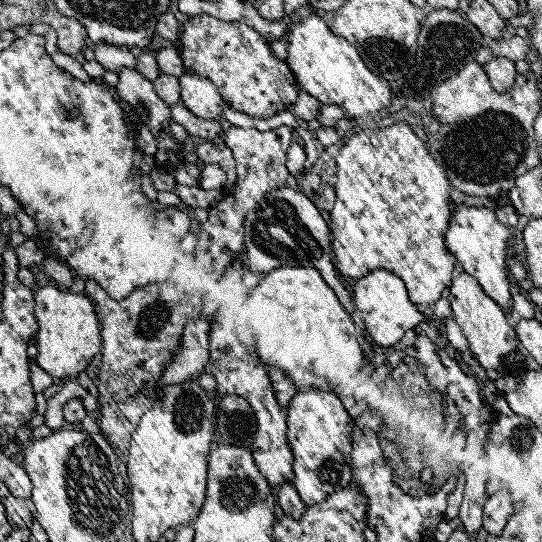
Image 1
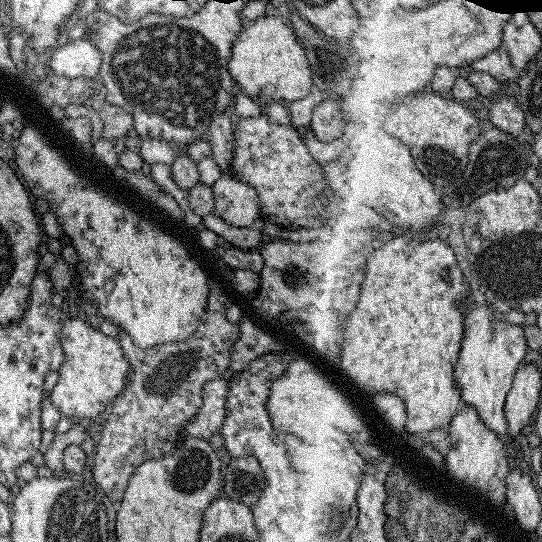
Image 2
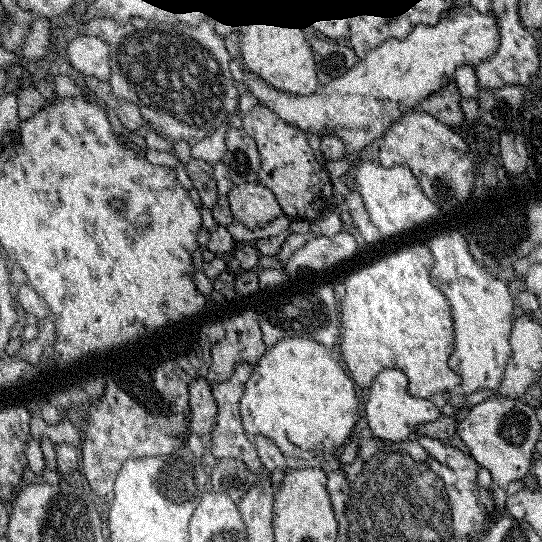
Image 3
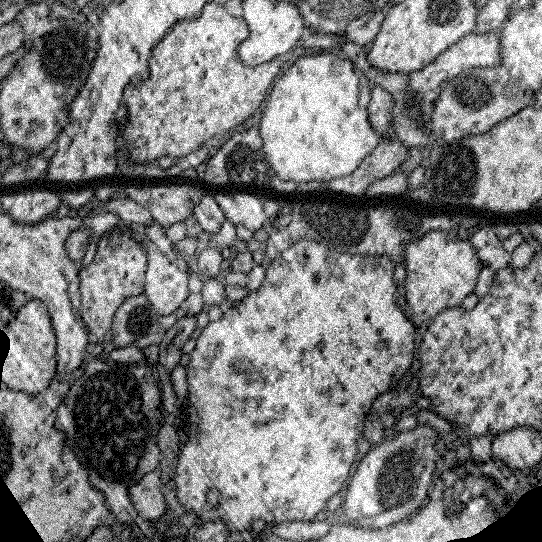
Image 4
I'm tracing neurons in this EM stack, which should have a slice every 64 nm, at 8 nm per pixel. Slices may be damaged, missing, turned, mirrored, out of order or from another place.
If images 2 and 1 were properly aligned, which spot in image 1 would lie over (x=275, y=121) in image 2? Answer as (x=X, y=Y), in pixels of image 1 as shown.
(x=223, y=14)

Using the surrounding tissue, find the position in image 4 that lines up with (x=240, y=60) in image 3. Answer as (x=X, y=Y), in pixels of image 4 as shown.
(x=60, y=381)

